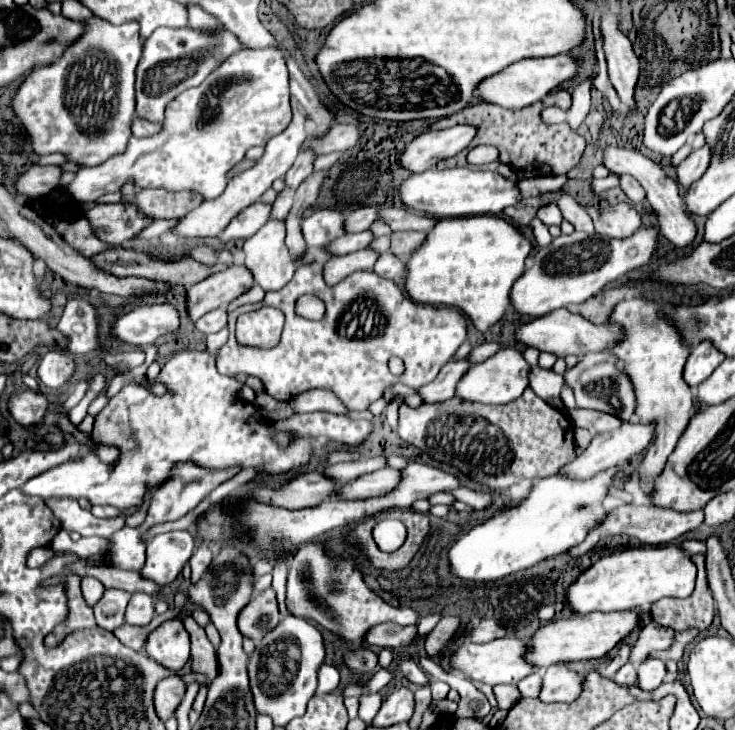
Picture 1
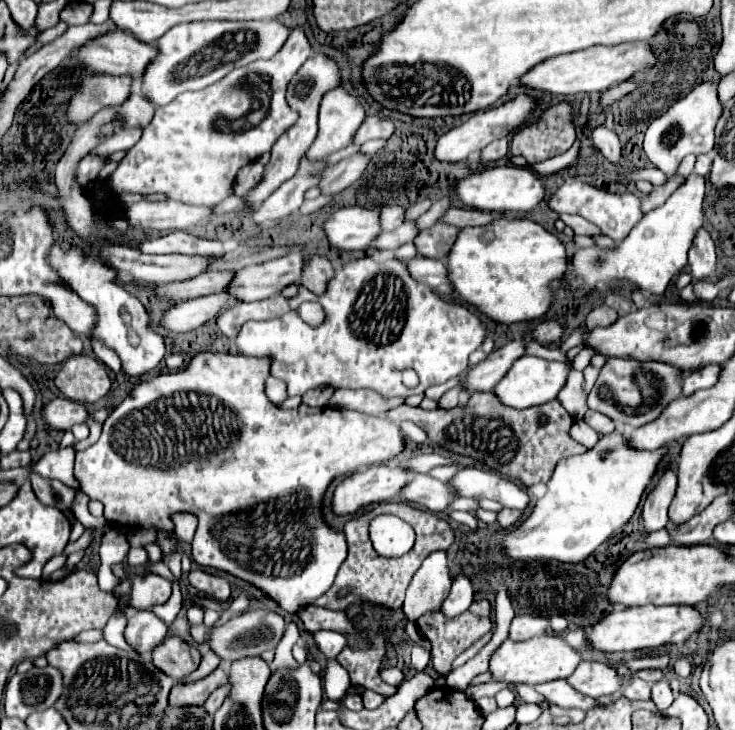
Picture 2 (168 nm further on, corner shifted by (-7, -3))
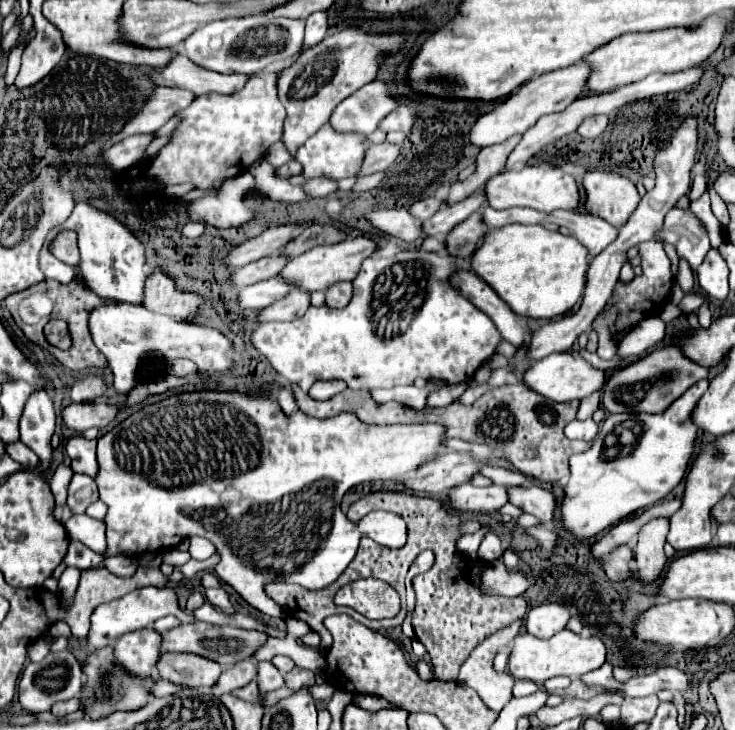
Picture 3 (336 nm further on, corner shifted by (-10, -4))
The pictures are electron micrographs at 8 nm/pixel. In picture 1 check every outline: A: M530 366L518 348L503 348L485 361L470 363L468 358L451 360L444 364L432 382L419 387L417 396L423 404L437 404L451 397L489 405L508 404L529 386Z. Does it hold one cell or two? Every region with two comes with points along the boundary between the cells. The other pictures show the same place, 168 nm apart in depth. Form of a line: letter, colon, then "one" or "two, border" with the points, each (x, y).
A: two, border (471, 363), (457, 381), (454, 390), (455, 395)

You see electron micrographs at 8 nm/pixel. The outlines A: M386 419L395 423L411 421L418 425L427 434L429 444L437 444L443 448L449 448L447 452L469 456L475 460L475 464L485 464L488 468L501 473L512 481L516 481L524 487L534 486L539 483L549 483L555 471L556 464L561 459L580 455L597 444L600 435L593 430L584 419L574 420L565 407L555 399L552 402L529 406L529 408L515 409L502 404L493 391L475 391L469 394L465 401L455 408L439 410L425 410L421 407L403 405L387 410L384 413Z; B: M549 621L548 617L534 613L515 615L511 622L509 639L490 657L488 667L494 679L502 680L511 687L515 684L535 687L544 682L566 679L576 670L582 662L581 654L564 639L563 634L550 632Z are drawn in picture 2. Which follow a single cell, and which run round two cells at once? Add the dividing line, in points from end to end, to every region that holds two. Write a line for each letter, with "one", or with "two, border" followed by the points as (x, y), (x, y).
A: two, border (574, 420), (568, 429), (568, 435), (587, 449)
B: two, border (549, 632), (523, 640), (509, 639)

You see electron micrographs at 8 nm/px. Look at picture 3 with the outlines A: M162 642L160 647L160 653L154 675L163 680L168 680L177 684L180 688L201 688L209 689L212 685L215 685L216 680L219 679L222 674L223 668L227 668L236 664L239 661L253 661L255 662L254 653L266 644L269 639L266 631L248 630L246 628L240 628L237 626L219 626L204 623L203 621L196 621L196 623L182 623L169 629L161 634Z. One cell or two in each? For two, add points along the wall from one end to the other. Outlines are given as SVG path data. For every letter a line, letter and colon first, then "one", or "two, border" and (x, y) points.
A: two, border (162, 655), (167, 651), (191, 652), (215, 660), (223, 667)

